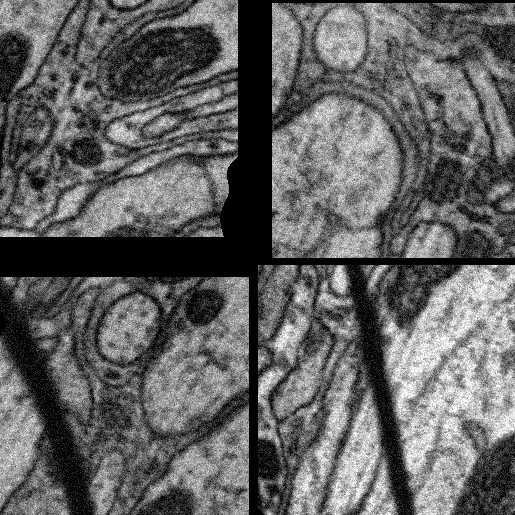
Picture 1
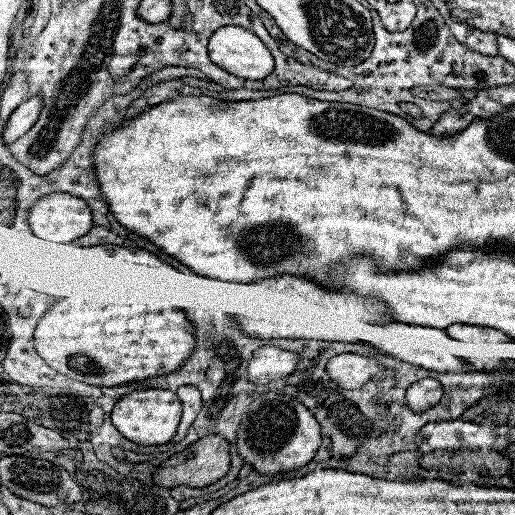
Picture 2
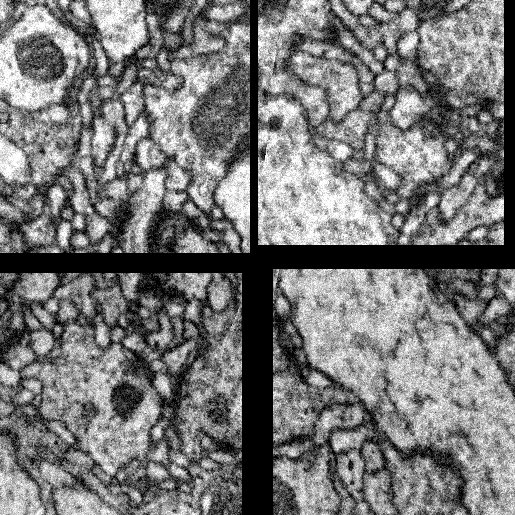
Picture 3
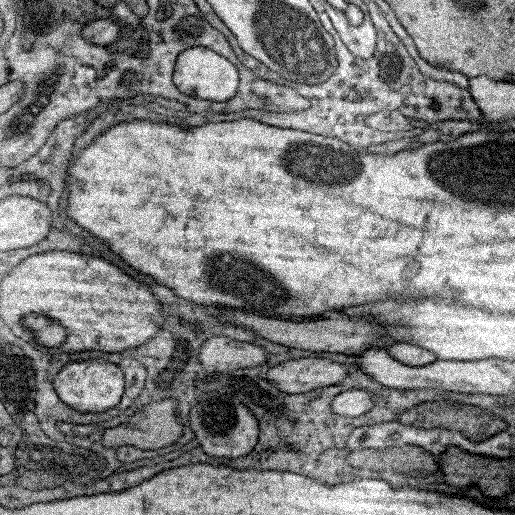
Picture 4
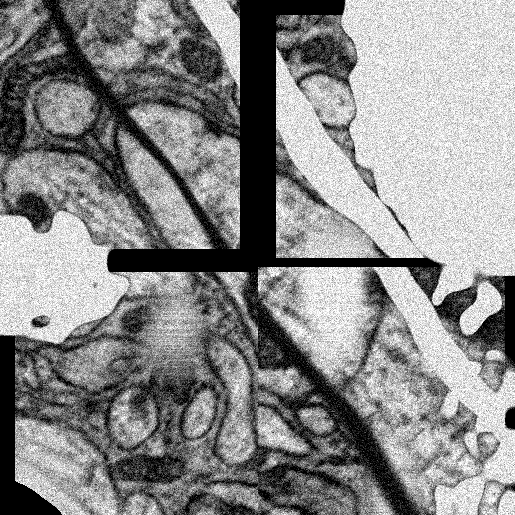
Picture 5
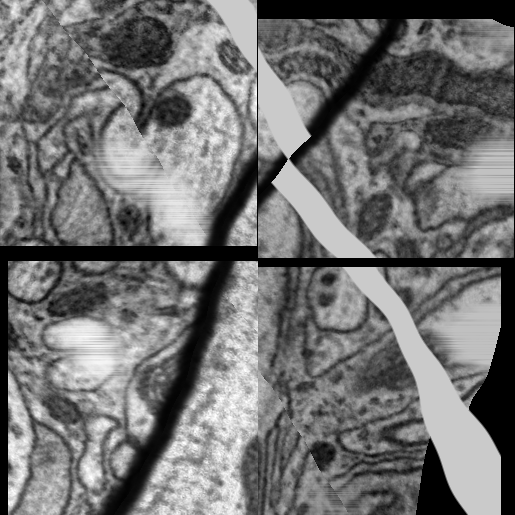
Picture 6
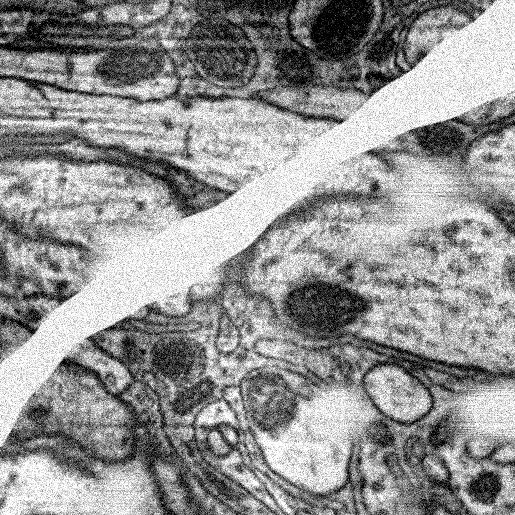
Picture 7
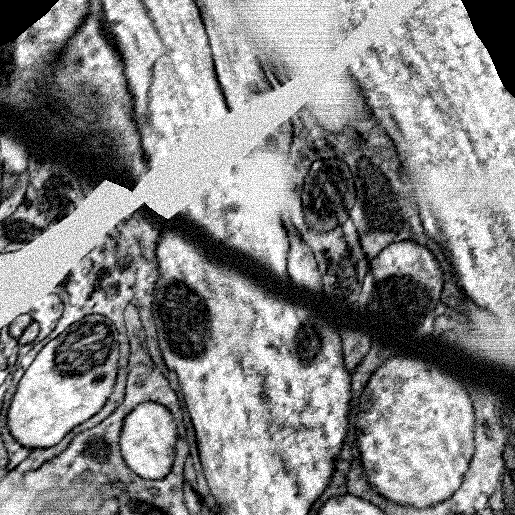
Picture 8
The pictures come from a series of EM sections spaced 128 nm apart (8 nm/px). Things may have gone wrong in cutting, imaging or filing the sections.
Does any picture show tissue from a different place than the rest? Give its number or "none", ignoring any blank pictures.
3

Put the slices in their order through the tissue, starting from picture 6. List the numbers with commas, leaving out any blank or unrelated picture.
6, 5, 1, 4, 2, 8, 7

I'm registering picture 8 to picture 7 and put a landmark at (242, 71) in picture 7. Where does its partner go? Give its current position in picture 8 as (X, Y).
(317, 235)

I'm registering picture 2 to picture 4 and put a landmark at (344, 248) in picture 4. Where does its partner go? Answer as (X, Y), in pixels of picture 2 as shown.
(397, 212)

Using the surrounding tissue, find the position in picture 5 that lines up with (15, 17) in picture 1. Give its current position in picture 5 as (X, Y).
(300, 240)

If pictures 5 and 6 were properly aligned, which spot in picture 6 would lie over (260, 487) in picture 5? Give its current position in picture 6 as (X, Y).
(42, 447)

